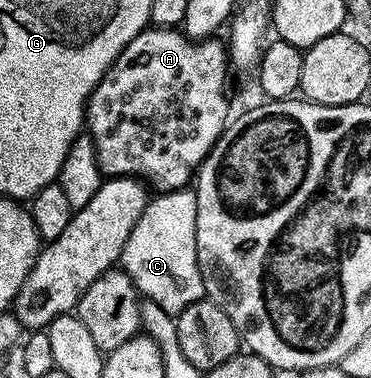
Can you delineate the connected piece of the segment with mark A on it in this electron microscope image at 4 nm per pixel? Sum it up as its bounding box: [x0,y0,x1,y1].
[85,26,229,193]

